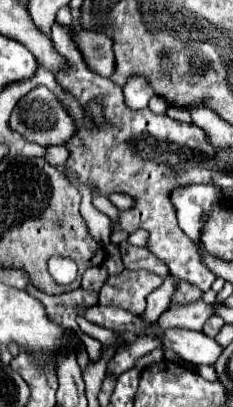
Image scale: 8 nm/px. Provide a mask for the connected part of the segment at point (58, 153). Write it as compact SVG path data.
M49 147L49 161L53 165L63 165L69 157L69 151L65 147Z

